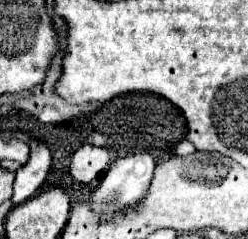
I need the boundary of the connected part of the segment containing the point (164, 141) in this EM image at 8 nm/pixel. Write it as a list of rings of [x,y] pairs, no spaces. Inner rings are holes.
[[[153,93],[117,95],[111,101],[103,103],[97,111],[77,115],[59,125],[45,125],[37,119],[23,121],[23,117],[21,117],[21,123],[27,123],[21,127],[31,127],[31,135],[37,141],[41,141],[43,145],[47,145],[51,151],[53,163],[51,163],[45,183],[61,185],[65,189],[71,189],[71,185],[73,185],[73,179],[69,175],[69,159],[85,143],[95,143],[95,145],[109,149],[109,153],[115,159],[133,155],[137,151],[149,151],[149,153],[153,153],[155,159],[163,161],[163,159],[173,157],[171,147],[185,137],[185,119],[179,113],[179,109],[175,109],[175,105],[171,105],[169,101],[165,101],[163,97],[153,95]]]

